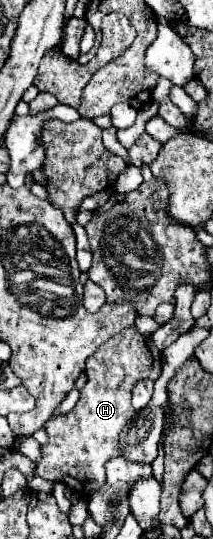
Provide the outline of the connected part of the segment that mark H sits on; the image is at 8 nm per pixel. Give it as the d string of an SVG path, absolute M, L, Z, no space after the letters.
M127 327L103 343L87 359L87 383L81 389L77 405L65 413L51 417L45 425L49 443L41 447L43 459L37 463L35 475L65 483L77 495L89 497L105 483L105 463L119 457L119 433L135 413L131 405L131 389L141 379L157 379L161 375L161 357L153 349L151 339Z

